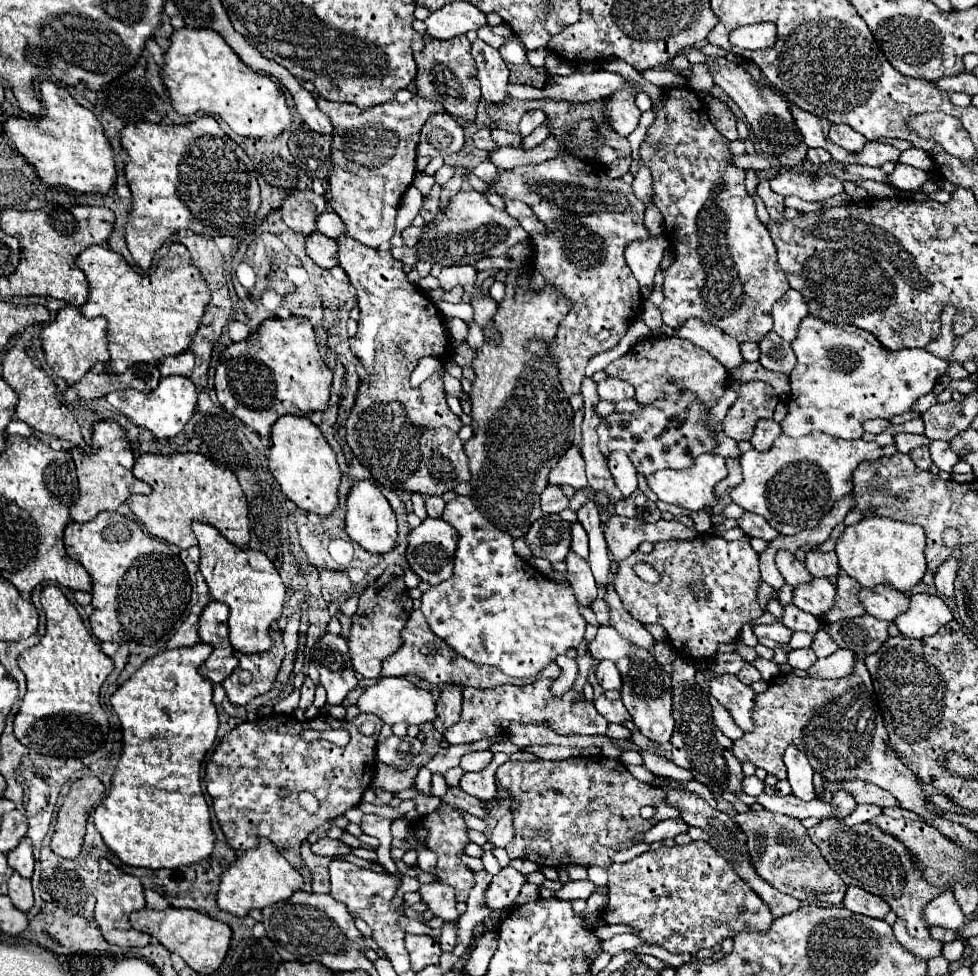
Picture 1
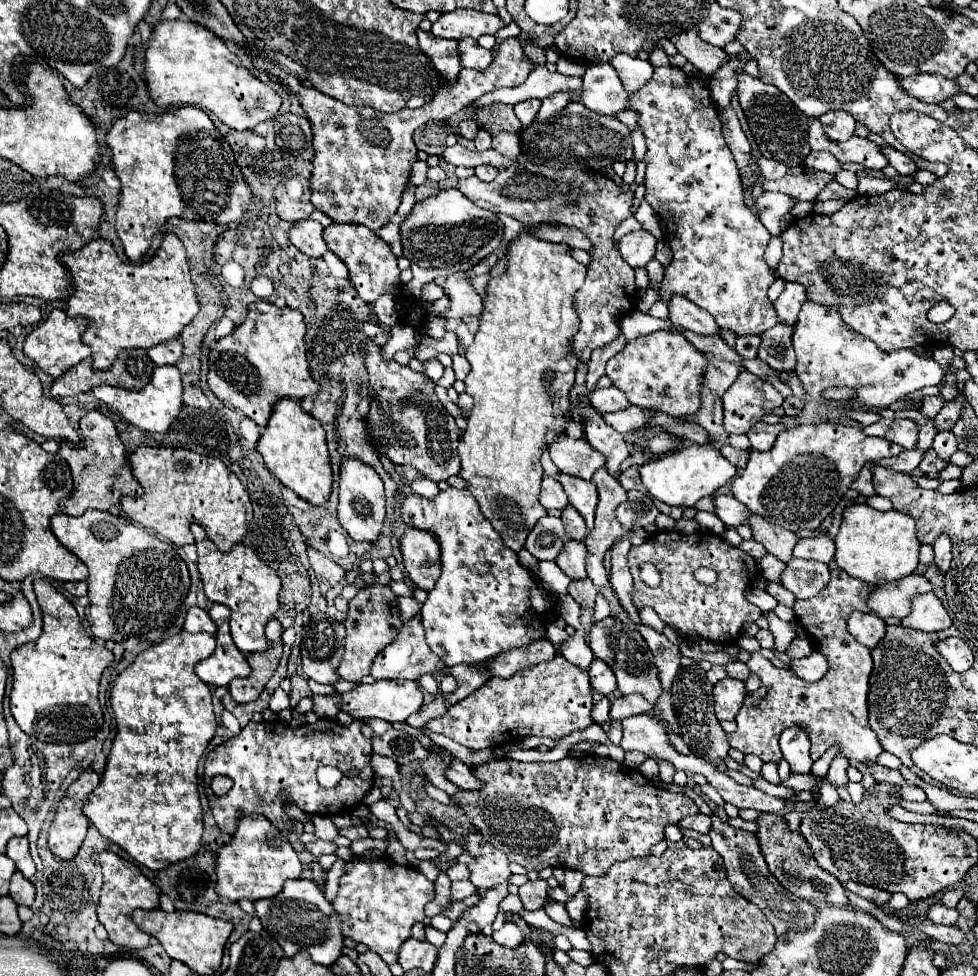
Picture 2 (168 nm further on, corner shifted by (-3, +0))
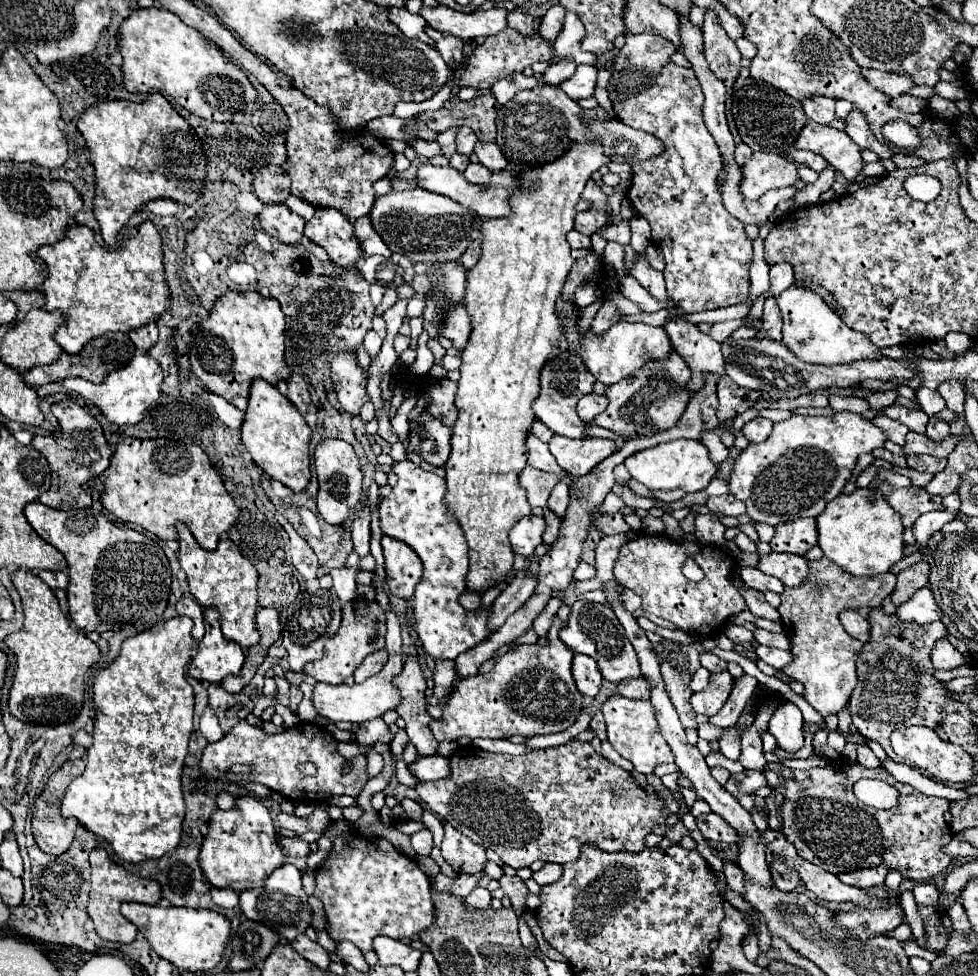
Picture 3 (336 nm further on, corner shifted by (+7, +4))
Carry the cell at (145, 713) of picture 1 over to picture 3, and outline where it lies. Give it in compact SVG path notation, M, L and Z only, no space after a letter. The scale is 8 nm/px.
M187 616L153 624L149 630L127 638L119 656L93 680L93 744L87 748L85 772L67 786L61 814L77 818L89 832L105 838L113 846L113 852L127 862L159 858L175 850L181 840L181 822L185 816L181 768L193 732L193 688L183 674L191 660L191 628L193 622Z

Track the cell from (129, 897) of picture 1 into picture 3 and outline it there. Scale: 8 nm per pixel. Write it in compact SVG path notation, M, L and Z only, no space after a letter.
M93 848L91 850L91 898L87 912L91 920L95 922L95 932L109 942L121 942L129 944L135 940L137 928L119 912L123 902L145 902L145 904L159 904L161 900L161 886L155 880L149 878L139 878L119 864L115 864L103 848Z

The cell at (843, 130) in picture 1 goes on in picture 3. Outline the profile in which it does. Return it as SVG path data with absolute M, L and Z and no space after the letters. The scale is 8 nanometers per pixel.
M815 96L803 100L805 114L817 124L831 124L835 118L835 100L827 96Z

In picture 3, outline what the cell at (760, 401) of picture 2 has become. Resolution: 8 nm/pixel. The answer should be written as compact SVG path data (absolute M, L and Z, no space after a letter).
M721 376L719 384L717 384L717 396L719 396L717 418L721 422L725 422L729 418L743 414L747 408L751 408L761 394L755 390L735 386L735 382L731 382L731 378Z

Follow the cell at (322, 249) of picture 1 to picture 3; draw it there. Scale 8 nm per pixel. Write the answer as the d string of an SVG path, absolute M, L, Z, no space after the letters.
M263 204L263 210L257 218L261 228L283 244L297 244L303 238L305 220L291 212L285 204Z

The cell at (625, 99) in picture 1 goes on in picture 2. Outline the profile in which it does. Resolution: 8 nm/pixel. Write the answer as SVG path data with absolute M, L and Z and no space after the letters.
M591 64L583 76L583 82L585 94L581 102L589 110L601 116L617 118L621 110L629 108L629 92L611 64Z

